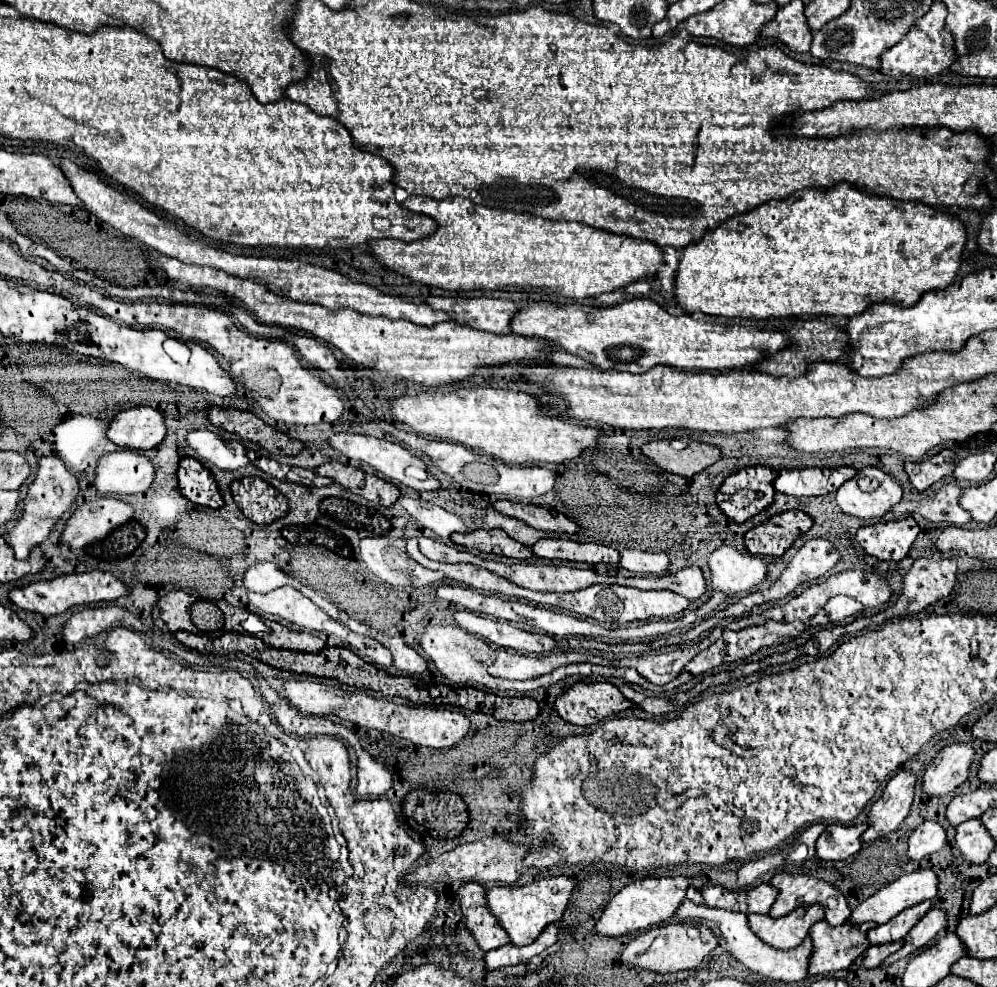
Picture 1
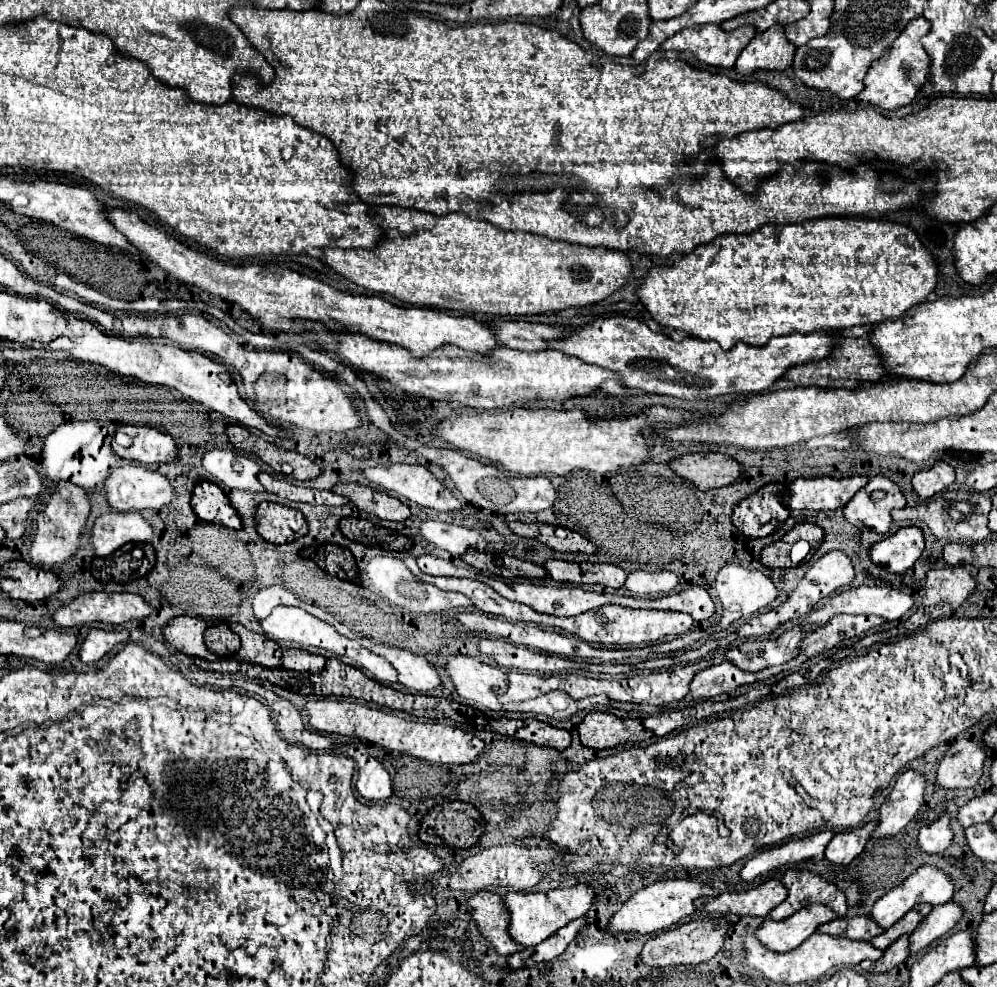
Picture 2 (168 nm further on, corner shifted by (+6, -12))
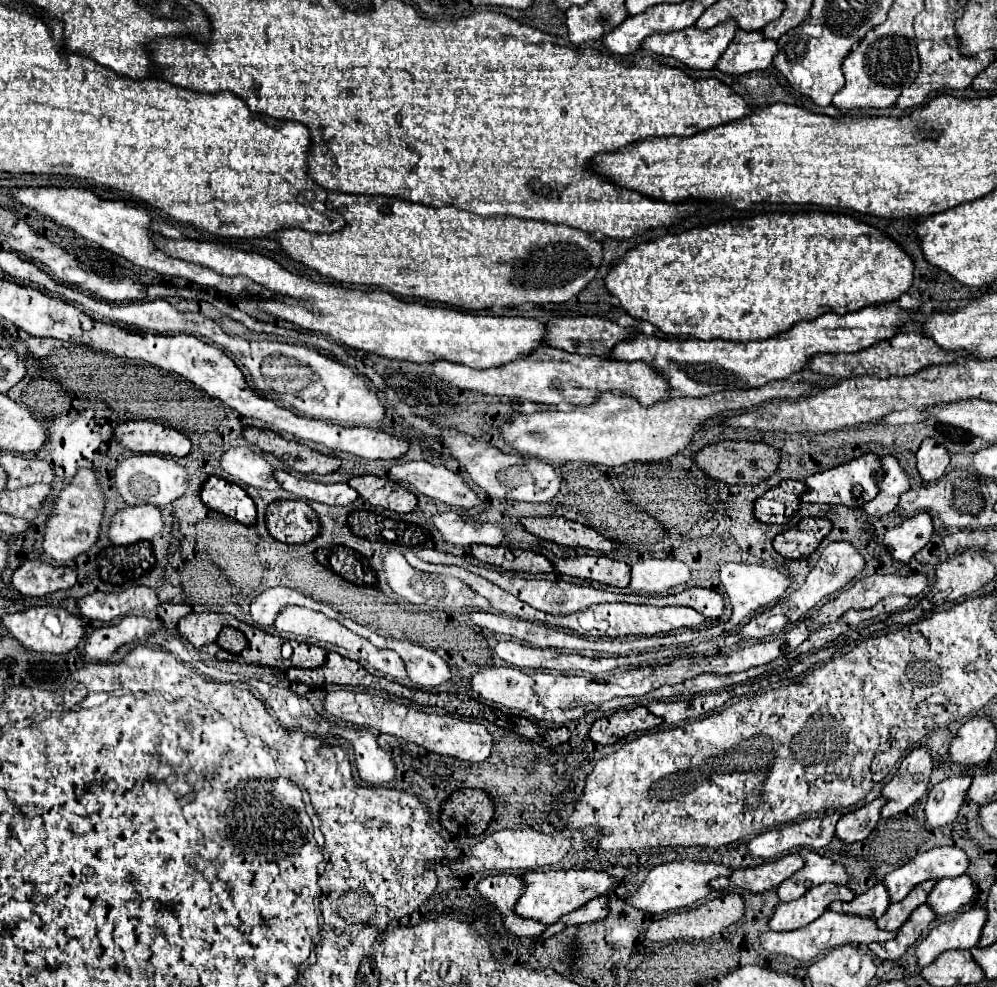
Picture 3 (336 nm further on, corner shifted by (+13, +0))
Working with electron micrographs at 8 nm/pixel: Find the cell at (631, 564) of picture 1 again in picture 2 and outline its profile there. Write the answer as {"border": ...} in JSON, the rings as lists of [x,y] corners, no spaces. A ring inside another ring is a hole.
{"border":[[[634,571],[626,579],[626,589],[634,597],[660,597],[670,595],[680,585],[680,579],[672,571],[658,571],[658,573],[646,573],[646,571]]]}

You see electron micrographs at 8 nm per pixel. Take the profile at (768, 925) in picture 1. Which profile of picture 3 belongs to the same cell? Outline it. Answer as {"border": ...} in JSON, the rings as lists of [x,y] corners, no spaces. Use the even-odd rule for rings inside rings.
{"border":[[[825,883],[821,887],[813,887],[791,903],[779,903],[767,927],[771,931],[795,931],[821,917],[833,901],[851,901],[853,897],[855,895],[849,893],[849,887],[843,885]]]}

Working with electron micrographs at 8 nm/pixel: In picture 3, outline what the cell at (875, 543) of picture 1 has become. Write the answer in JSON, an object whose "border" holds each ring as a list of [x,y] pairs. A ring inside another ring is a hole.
{"border":[[[917,513],[915,517],[889,529],[883,537],[883,543],[891,551],[893,559],[909,563],[909,559],[927,545],[931,533],[933,533],[933,523],[929,513]]]}

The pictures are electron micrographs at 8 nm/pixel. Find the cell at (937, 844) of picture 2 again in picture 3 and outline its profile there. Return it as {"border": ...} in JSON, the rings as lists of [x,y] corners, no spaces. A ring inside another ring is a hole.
{"border":[[[967,775],[949,777],[949,779],[937,783],[927,795],[925,823],[933,829],[953,823],[959,813],[961,803],[967,797],[969,785],[971,785],[971,777],[967,777]]]}

